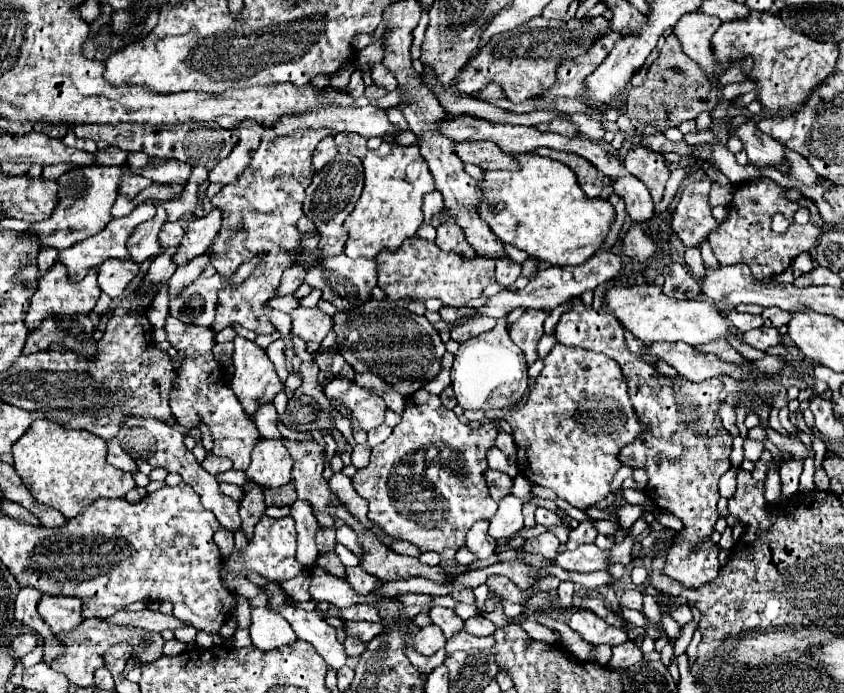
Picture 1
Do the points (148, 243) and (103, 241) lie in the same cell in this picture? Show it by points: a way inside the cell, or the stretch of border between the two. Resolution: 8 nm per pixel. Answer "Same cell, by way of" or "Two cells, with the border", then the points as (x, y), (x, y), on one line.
Two cells, with the border (129, 259), (127, 249), (128, 238), (131, 238), (132, 232), (140, 224), (143, 224), (144, 222), (151, 220), (156, 215), (156, 205)

